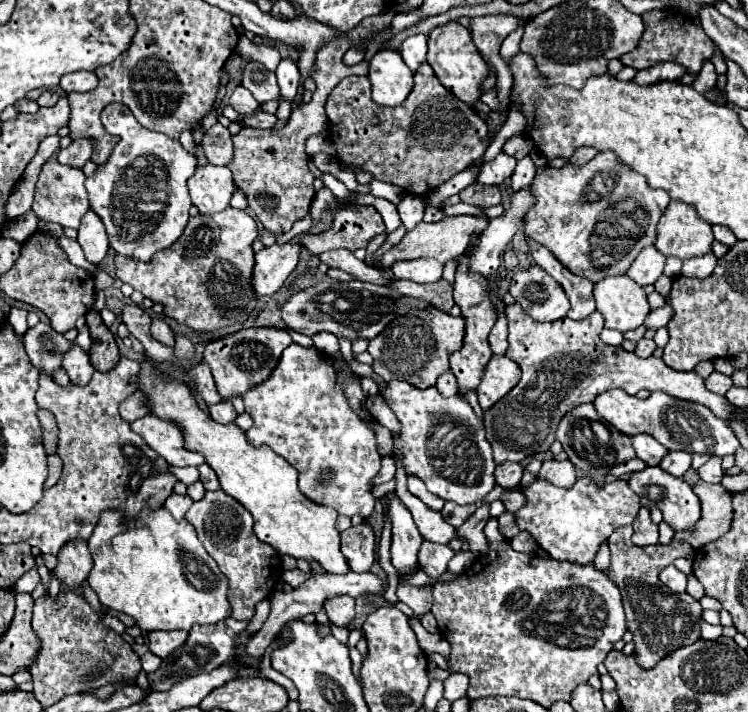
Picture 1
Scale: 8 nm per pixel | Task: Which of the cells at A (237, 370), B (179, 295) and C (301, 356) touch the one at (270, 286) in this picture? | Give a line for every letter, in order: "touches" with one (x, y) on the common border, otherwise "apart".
A: apart
B: touches (250, 277)
C: apart

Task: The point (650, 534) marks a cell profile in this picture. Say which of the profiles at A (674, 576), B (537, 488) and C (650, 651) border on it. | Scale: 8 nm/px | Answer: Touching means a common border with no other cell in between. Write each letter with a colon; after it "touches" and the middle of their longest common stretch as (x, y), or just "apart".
A: apart
B: touches (636, 516)
C: touches (636, 544)

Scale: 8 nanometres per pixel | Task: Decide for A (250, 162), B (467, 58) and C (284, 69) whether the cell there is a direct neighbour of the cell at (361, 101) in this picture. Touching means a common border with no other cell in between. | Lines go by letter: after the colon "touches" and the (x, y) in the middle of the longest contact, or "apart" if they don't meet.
A: touches (331, 91)
B: touches (445, 86)
C: apart

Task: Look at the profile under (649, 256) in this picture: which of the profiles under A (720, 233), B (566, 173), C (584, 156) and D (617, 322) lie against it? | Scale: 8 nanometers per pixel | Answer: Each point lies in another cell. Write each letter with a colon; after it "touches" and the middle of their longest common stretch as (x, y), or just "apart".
A: apart
B: touches (636, 256)
C: apart
D: touches (633, 280)

